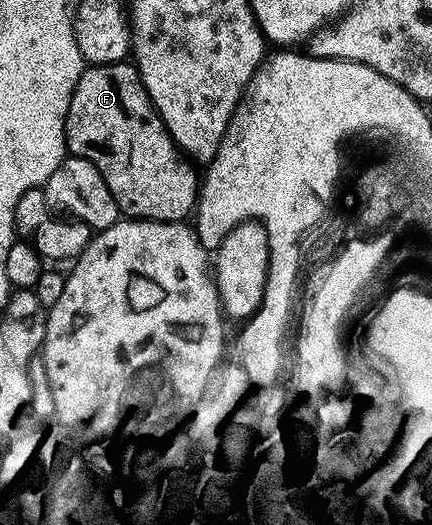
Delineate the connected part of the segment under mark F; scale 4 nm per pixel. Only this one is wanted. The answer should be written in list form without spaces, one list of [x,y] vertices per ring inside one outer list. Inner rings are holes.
[[[133,62],[94,63],[83,70],[80,81],[76,81],[76,89],[72,93],[72,101],[68,105],[68,113],[66,114],[66,150],[73,158],[92,161],[92,165],[96,165],[96,169],[100,169],[100,177],[104,177],[119,212],[123,216],[131,219],[151,219],[157,223],[180,223],[187,218],[185,215],[189,211],[191,214],[195,210],[200,190],[199,172],[194,172],[196,170],[195,164],[187,156],[183,155],[182,150],[174,144],[174,138],[170,136],[168,129],[162,124],[162,118],[152,105],[152,101],[142,84],[142,78],[138,76],[138,69]]]

